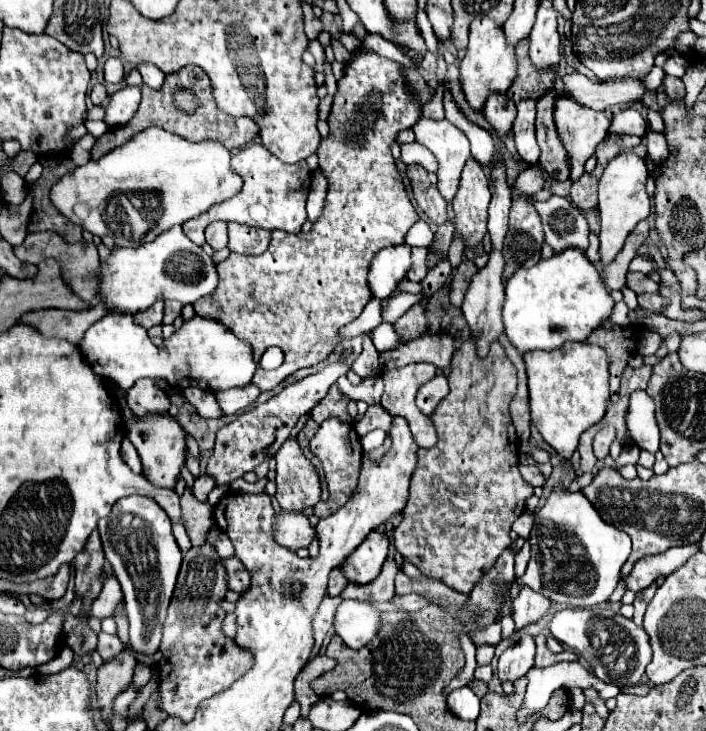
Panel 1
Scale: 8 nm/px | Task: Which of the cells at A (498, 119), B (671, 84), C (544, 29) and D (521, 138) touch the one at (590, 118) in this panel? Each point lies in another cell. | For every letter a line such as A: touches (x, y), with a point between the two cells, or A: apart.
A: apart
B: apart
C: apart
D: apart

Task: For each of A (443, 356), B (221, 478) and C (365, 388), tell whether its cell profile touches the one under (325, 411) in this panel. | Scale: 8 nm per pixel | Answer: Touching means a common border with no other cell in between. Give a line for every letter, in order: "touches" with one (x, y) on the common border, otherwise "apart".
A: apart
B: touches (323, 398)
C: touches (343, 392)

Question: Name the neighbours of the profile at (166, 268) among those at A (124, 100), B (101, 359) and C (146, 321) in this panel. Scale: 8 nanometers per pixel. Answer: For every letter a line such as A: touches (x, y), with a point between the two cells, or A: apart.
A: apart
B: touches (121, 314)
C: touches (150, 306)

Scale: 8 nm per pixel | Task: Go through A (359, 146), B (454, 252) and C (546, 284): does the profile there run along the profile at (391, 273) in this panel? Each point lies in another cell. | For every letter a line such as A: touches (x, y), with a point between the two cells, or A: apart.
A: touches (371, 261)
B: apart
C: apart

